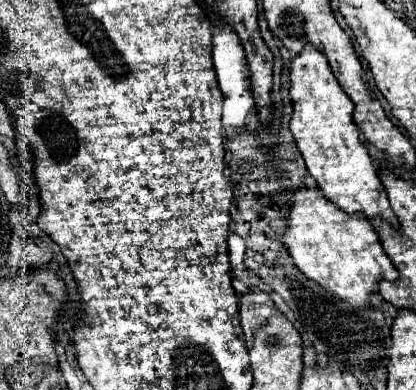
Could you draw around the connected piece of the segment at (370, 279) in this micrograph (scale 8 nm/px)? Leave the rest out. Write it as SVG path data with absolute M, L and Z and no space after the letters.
M298 188L290 198L290 214L286 222L288 230L280 236L282 244L288 248L294 264L306 278L324 286L334 296L342 298L352 306L366 306L370 292L378 288L380 278L394 282L398 270L386 256L374 226L364 218L364 214L348 214L338 206L332 206L320 190Z

